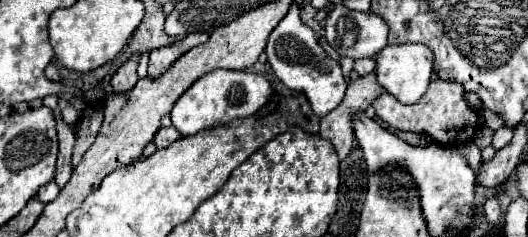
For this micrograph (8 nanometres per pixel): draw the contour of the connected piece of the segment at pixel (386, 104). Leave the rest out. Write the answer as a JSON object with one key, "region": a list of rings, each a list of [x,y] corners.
{"region":[[[445,80],[431,82],[423,100],[417,104],[411,104],[411,106],[401,104],[397,98],[389,96],[387,92],[383,92],[371,106],[375,108],[377,118],[381,118],[385,124],[389,124],[397,130],[427,134],[437,144],[445,144],[445,146],[459,146],[459,144],[471,140],[475,136],[475,130],[479,128],[477,110],[471,110],[467,106],[463,86],[455,84],[455,82],[445,82]]]}

